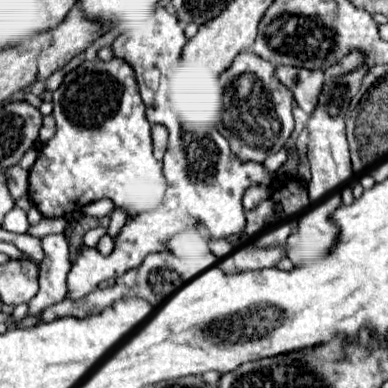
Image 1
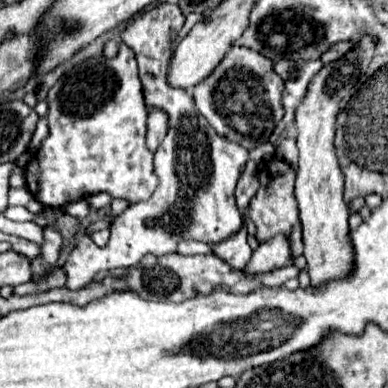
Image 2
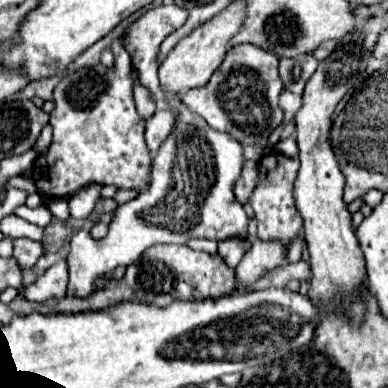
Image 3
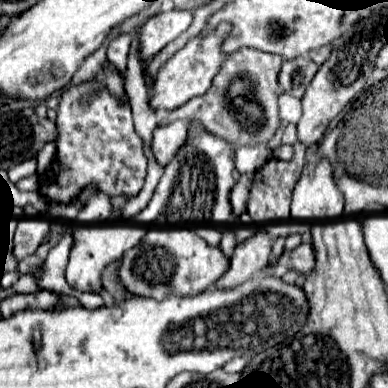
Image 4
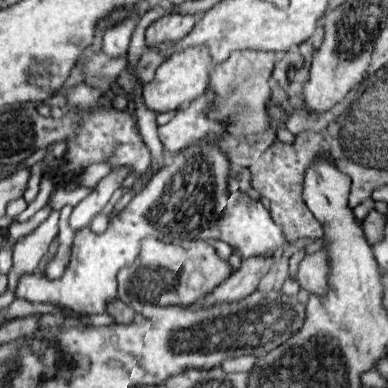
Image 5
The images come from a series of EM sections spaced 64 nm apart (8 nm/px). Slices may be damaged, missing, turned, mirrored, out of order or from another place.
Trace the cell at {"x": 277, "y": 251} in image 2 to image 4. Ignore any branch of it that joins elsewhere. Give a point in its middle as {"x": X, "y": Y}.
{"x": 255, "y": 255}

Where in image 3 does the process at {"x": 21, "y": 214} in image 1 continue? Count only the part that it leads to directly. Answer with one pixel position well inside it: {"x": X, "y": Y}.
{"x": 41, "y": 217}

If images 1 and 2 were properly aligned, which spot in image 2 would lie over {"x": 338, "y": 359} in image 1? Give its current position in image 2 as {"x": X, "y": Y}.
{"x": 342, "y": 366}

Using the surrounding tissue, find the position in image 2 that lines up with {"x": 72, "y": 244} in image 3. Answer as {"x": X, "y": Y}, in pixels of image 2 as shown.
{"x": 75, "y": 244}

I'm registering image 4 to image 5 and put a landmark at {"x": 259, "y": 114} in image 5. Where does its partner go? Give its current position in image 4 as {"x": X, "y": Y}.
{"x": 262, "y": 114}

